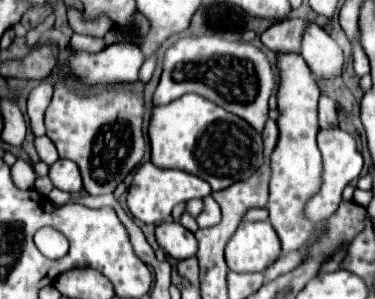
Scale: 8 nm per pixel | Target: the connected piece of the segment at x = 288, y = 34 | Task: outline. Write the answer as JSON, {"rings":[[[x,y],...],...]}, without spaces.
{"rings":[[[281,20],[275,22],[273,26],[269,26],[263,34],[261,34],[261,42],[277,52],[277,54],[291,54],[291,52],[299,52],[299,44],[301,44],[301,34],[303,34],[303,24],[305,20]]]}

